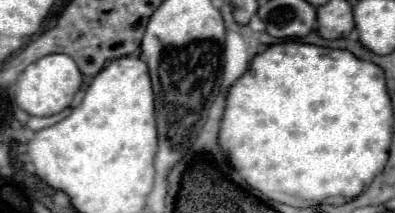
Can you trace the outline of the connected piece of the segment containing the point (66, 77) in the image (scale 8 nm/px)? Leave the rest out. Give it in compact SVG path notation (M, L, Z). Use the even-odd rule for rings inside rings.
M46 55L30 63L16 79L16 103L22 111L34 117L48 117L64 111L82 85L82 73L68 55Z

